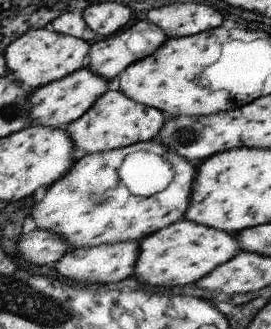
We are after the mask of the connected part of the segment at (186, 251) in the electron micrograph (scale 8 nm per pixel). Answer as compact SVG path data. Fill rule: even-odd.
M183 218L140 242L140 257L134 276L139 282L157 288L196 284L241 251L240 239L235 232L208 228Z

